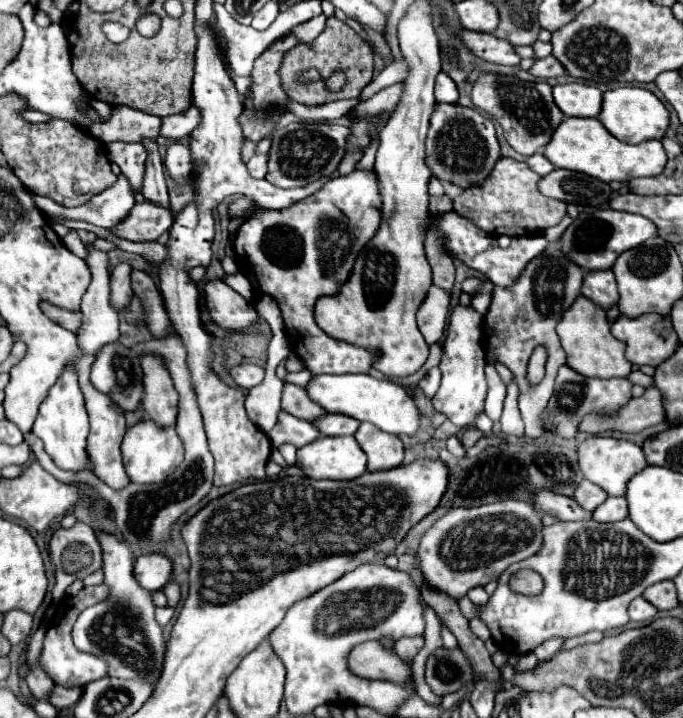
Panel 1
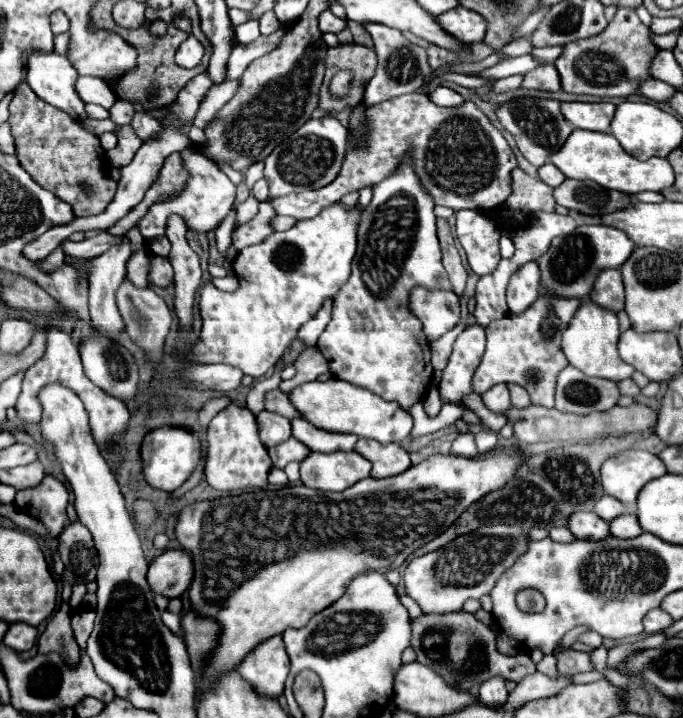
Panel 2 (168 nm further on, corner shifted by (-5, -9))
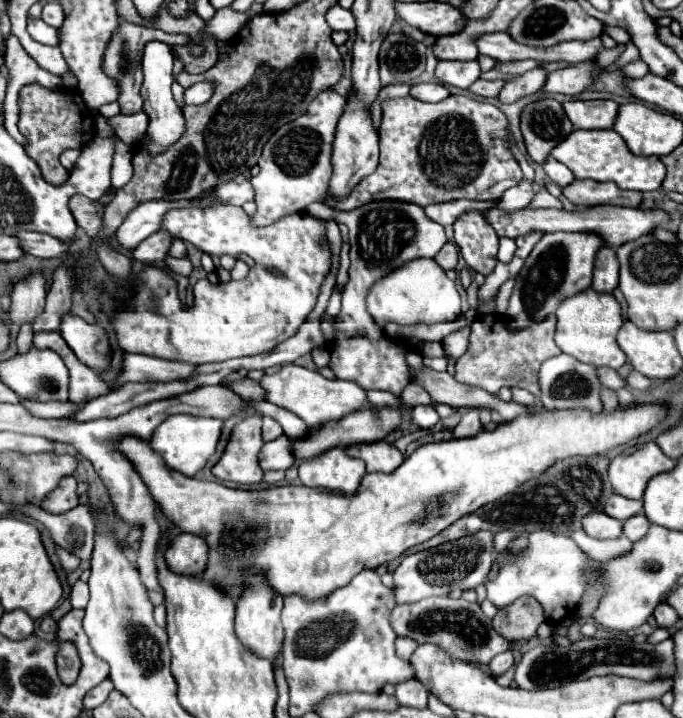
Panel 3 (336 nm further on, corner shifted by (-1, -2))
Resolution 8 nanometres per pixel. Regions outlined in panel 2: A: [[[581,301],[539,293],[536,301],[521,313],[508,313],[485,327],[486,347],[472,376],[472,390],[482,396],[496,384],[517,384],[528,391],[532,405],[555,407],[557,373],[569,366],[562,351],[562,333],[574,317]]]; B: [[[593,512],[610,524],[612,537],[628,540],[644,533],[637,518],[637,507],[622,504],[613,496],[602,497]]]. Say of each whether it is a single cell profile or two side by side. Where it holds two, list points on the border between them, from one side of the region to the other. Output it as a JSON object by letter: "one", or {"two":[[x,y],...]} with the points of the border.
{"A":"one","B":{"two":[[636,513],[628,512],[618,515],[609,523]]}}

